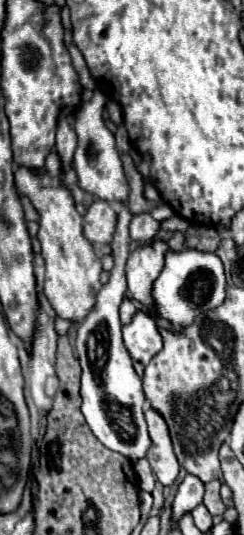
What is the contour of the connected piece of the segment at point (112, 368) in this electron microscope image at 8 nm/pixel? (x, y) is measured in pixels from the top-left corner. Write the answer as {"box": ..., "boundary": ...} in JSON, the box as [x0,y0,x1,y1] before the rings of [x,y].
{"box":[76,201,150,461],"boundary":[[[120,201],[118,207],[118,225],[112,239],[112,255],[114,267],[110,271],[110,281],[98,291],[96,305],[90,309],[86,319],[78,327],[76,337],[76,351],[82,365],[82,413],[86,423],[90,425],[92,433],[98,441],[102,441],[108,449],[126,455],[128,459],[136,461],[138,457],[146,455],[150,447],[150,437],[146,431],[144,421],[144,391],[142,381],[132,367],[132,359],[122,343],[122,323],[118,317],[118,307],[126,295],[126,279],[124,279],[124,265],[128,259],[128,227],[132,221],[132,213],[126,201]]]}

